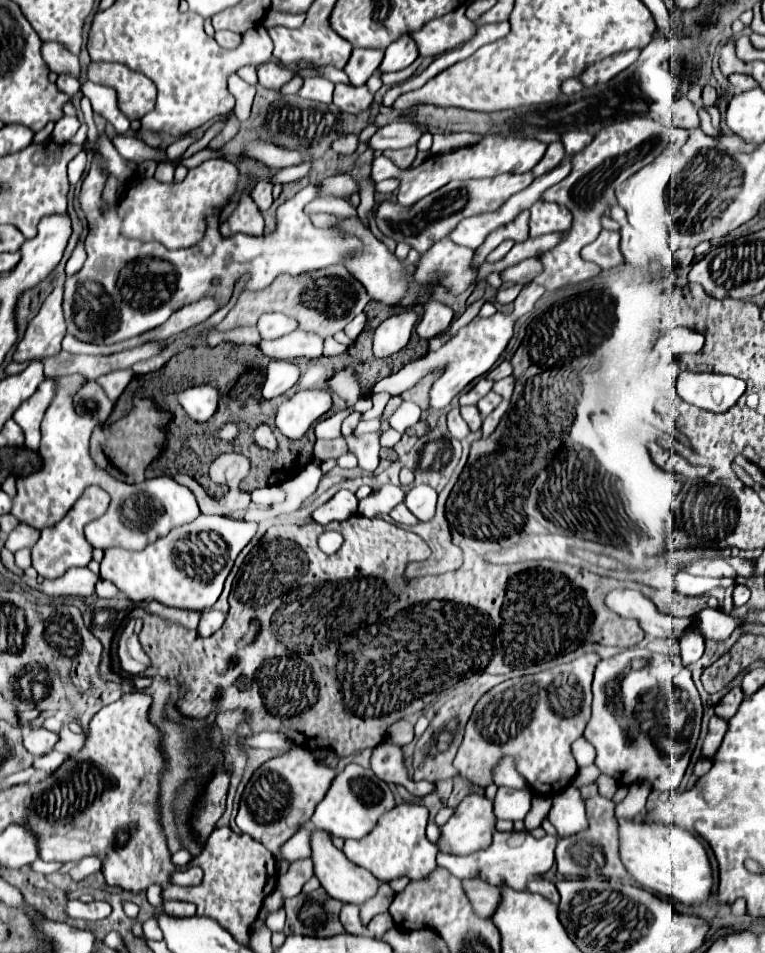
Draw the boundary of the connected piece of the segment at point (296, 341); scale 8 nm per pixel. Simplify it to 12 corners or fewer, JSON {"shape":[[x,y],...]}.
{"shape":[[293,331],[281,339],[261,341],[271,359],[317,359],[325,339]]}

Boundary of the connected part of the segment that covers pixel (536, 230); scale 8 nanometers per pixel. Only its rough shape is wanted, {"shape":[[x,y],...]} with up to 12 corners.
{"shape":[[537,201],[531,207],[531,237],[565,233],[571,213]]}

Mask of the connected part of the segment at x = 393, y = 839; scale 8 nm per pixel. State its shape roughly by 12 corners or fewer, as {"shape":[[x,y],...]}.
{"shape":[[393,807],[345,857],[379,881],[427,879],[427,807]]}

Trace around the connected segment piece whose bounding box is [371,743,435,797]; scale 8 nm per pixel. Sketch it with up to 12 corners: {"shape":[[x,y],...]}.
{"shape":[[395,743],[373,749],[371,767],[385,783],[404,786],[413,795],[435,787],[408,776],[402,749]]}

